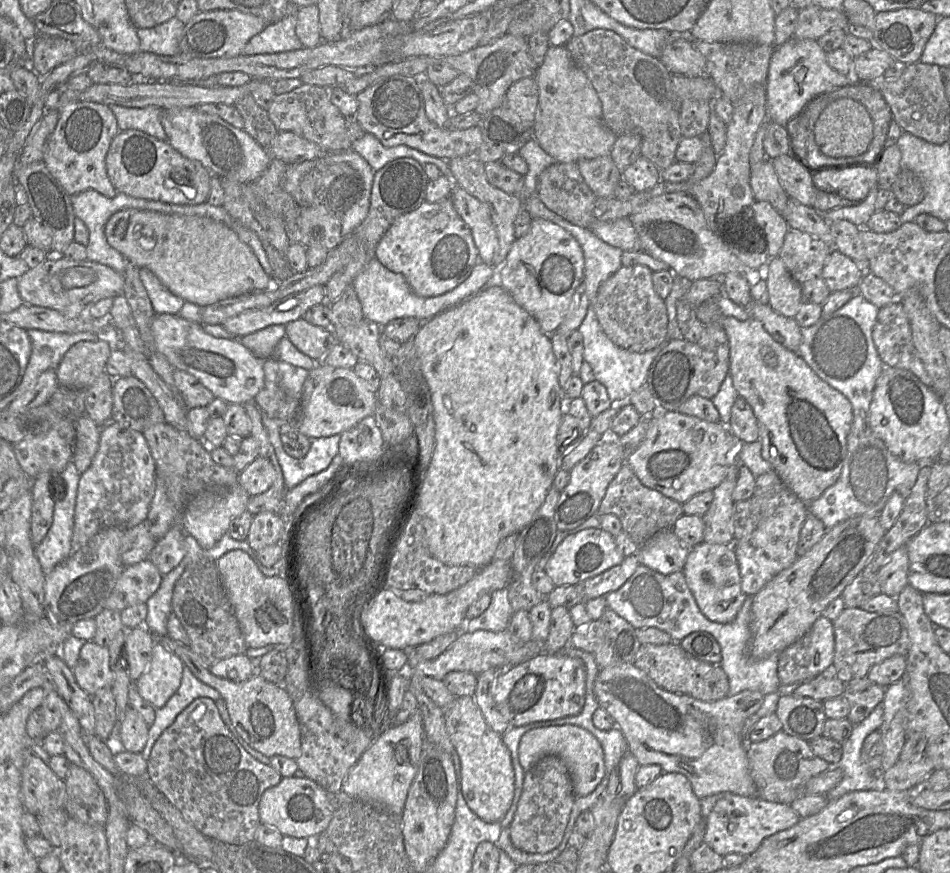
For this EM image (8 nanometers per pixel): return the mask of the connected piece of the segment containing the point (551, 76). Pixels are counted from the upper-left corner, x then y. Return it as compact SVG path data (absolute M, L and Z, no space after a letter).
M565 45L549 47L543 63L534 74L534 79L539 88L539 102L533 133L540 147L558 163L577 163L582 159L609 155L618 136L603 123L602 105L597 92L586 74L573 62Z

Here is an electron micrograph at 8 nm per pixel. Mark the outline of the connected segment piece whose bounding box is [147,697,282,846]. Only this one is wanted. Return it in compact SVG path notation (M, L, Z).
M193 700L155 741L147 759L147 778L179 809L184 817L211 840L241 846L254 840L261 823L258 806L263 792L276 786L282 776L269 764L251 756L223 722L214 700Z

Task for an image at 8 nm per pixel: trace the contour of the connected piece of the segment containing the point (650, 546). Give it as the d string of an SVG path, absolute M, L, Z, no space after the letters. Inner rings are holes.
M665 529L646 541L636 554L641 564L668 575L683 570L689 551L672 529Z

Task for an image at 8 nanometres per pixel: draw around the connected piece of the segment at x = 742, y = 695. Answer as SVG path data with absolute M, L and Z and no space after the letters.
M624 663L598 672L594 682L594 694L599 707L613 717L615 727L619 728L627 741L628 751L635 756L640 766L657 764L663 772L683 774L700 800L724 793L758 797L747 759L748 741L744 739L742 731L746 719L756 713L764 703L765 695L761 692L743 690L733 696L706 702L666 691L633 664Z

